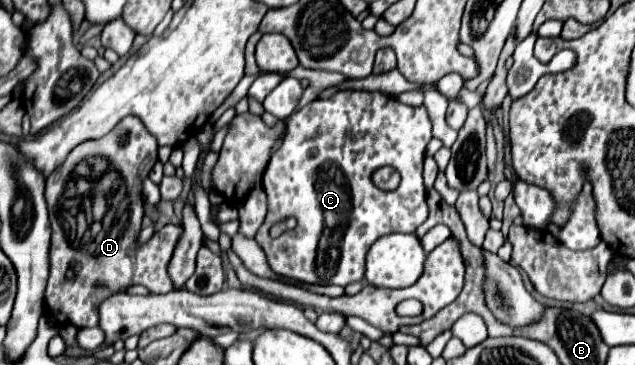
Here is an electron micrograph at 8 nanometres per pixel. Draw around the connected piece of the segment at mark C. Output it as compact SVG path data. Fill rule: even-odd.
M341 90L337 94L333 94L331 98L327 100L313 100L311 104L303 106L297 114L293 114L289 120L287 120L287 134L285 134L285 140L281 144L281 148L273 154L273 158L269 160L267 164L267 170L263 174L263 190L267 192L267 202L269 202L269 212L267 212L267 218L265 222L261 224L261 228L257 230L255 234L255 240L259 242L259 246L263 248L263 252L267 254L267 260L269 260L269 266L273 272L277 272L279 276L283 278L289 278L289 280L297 280L297 282L303 282L303 284L337 284L337 286L347 286L351 282L357 282L357 280L363 280L363 272L365 272L365 254L367 250L371 248L371 244L385 236L385 234L391 234L391 232L415 232L417 226L421 226L425 220L427 220L427 192L425 192L425 186L423 186L423 160L425 160L425 148L431 140L431 120L429 120L429 112L425 106L407 106L407 104L401 104L397 98L389 96L389 94L383 94L383 92L369 92L369 90ZM381 166L391 166L395 168L399 174L401 174L401 184L397 190L381 190L373 184L371 176L377 168ZM285 218L297 218L297 226L289 232L285 232L283 236L279 238L271 238L269 236L269 228L279 222L279 220L285 220Z

